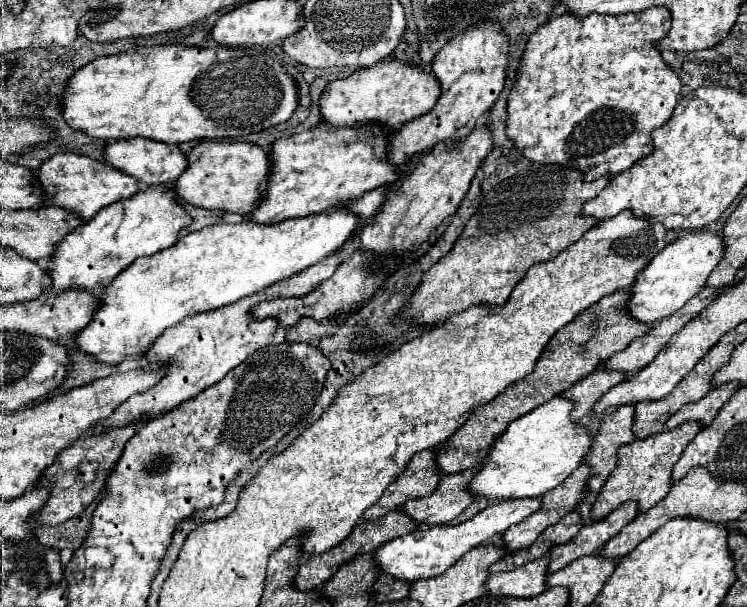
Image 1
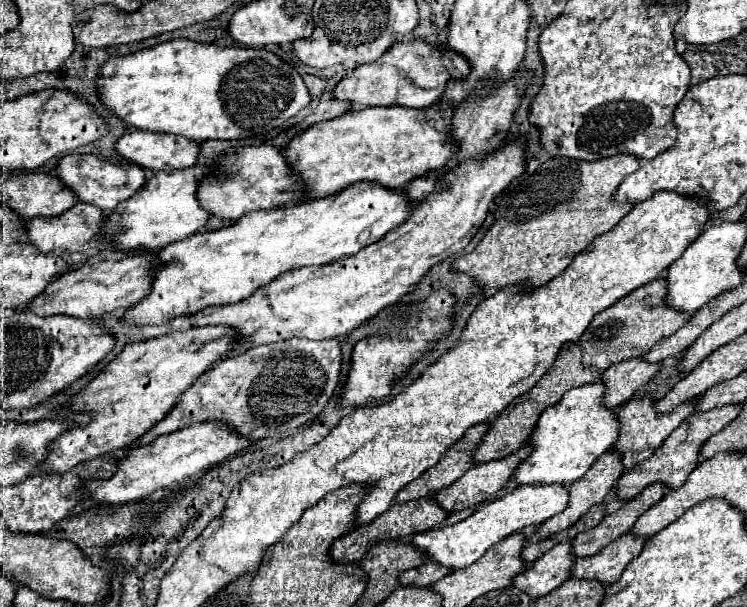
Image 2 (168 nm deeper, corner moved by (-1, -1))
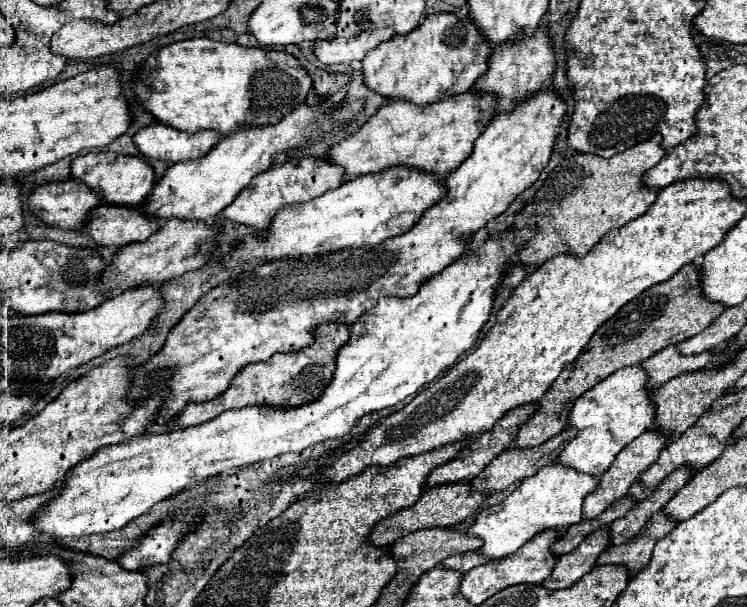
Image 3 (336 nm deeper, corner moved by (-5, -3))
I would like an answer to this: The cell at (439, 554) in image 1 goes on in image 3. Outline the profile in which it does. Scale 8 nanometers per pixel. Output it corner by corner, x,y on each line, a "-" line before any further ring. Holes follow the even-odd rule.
552,462
536,472
536,476
524,480
504,502
478,512
476,522
468,528
468,534
482,538
484,544
480,552
490,560
510,556
542,530
578,524
582,520
584,498
596,488
598,482
594,476
576,472
560,462

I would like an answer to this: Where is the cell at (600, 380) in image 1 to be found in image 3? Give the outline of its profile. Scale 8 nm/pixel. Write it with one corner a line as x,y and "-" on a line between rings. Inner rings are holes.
668,346
668,348
656,352
654,356
650,356
648,360
644,360
642,368
650,376
650,380
648,380
650,388
656,390
656,388
666,384
674,376
702,370
710,360
712,360
712,352
684,356
684,354
678,352
676,346

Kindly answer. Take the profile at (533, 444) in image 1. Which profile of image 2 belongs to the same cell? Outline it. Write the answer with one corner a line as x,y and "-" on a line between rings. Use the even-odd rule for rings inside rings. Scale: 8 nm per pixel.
600,382
572,388
562,396
558,404
546,408
540,414
540,420
536,422
526,442
532,446
532,454
528,454
528,458
522,464
518,464
512,474
518,486
556,482
568,486
574,480
582,478
598,456
610,450
610,446
616,442
618,420
616,414
602,406
602,396
604,386

